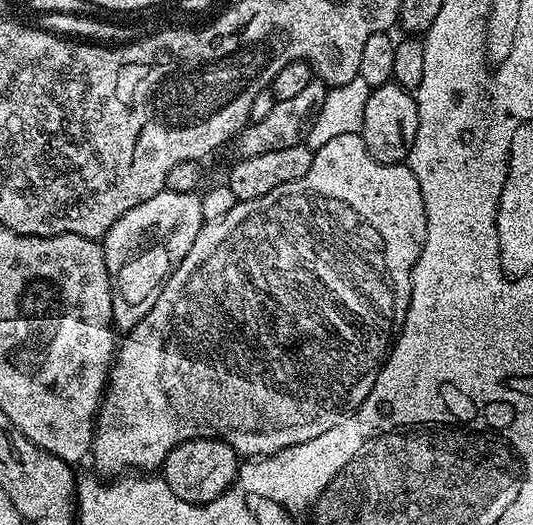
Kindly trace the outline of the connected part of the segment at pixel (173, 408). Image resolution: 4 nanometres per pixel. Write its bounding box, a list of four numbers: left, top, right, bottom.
[90,134,427,478]

